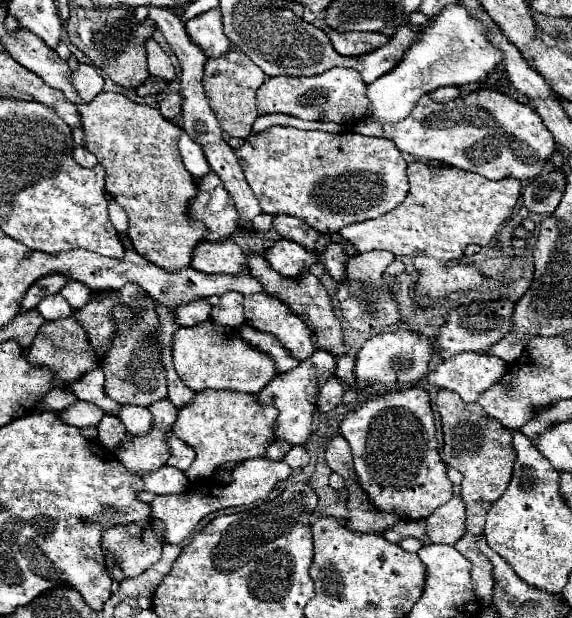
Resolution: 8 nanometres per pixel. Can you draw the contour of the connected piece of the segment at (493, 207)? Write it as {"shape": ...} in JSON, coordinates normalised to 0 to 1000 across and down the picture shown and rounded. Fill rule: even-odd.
{"shape":[[[713,264],[713,290],[717,290],[717,309],[710,322],[699,328],[699,335],[678,341],[671,348],[671,358],[664,354],[640,356],[601,367],[596,380],[601,387],[621,396],[628,408],[650,405],[675,405],[689,414],[724,413],[724,432],[734,442],[731,451],[731,481],[734,484],[776,484],[790,471],[808,471],[808,468],[829,468],[846,455],[846,445],[822,429],[776,429],[781,422],[797,419],[811,409],[815,396],[839,396],[850,400],[857,396],[860,383],[871,374],[871,364],[881,361],[892,348],[895,338],[909,319],[909,293],[906,290],[874,290],[874,293],[857,293],[836,280],[818,280],[801,270],[776,270],[776,267],[752,267],[752,264]]]}

